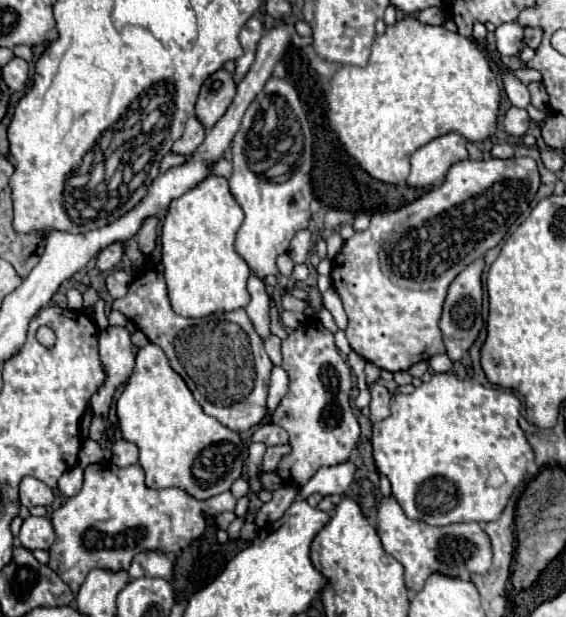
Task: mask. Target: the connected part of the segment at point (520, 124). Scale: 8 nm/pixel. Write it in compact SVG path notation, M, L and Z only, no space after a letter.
M510 107L504 115L504 131L508 135L514 135L514 137L522 137L526 133L530 125L530 117L526 113L526 109L518 109L518 107Z

